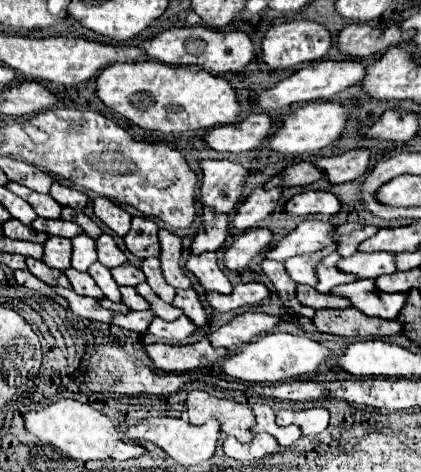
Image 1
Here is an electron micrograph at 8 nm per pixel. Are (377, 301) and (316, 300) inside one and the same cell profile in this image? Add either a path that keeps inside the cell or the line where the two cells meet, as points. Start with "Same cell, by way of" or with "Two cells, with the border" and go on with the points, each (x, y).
Two cells, with the border (329, 293), (335, 296), (342, 296), (344, 299), (349, 300), (349, 302), (351, 303), (351, 307)

